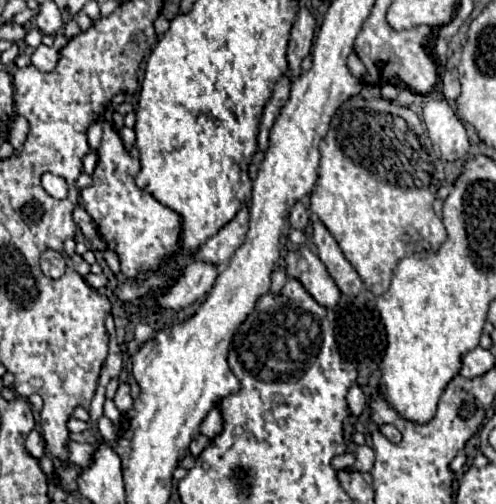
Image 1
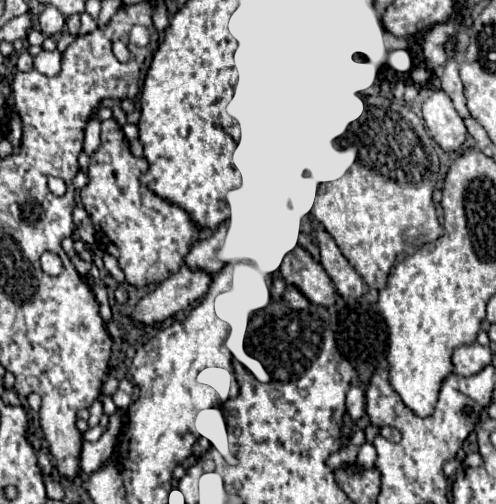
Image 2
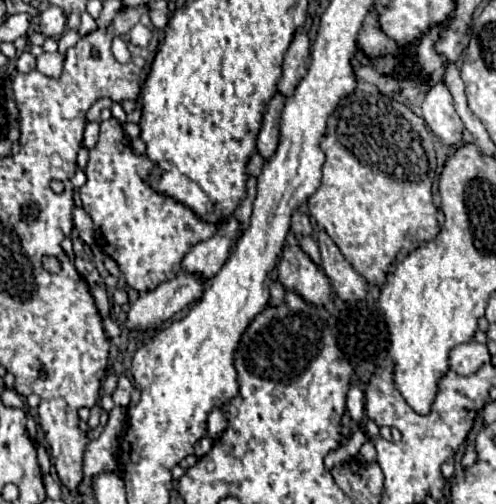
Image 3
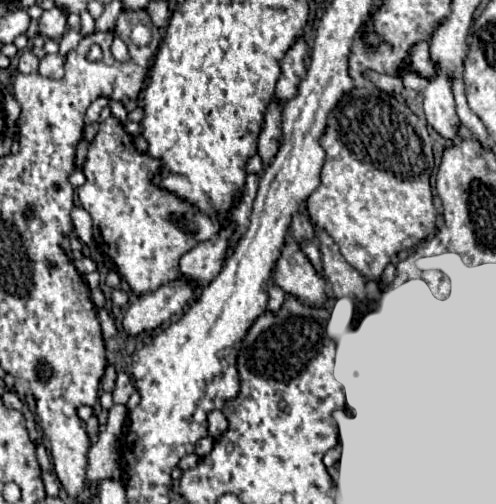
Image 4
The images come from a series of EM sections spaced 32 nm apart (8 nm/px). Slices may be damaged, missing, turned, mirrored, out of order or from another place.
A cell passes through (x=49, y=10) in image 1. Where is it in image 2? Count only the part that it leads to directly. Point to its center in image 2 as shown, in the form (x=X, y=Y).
(x=52, y=22)

